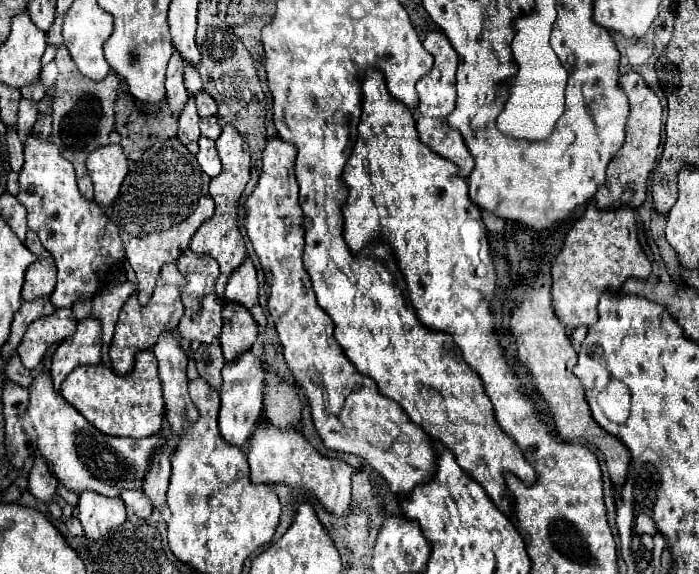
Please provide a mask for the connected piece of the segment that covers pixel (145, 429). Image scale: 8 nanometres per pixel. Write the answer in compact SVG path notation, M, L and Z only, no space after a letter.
M140 350L128 376L118 376L104 364L74 368L60 386L60 394L100 432L108 436L148 438L162 426L164 398L158 378L158 360L152 350Z

